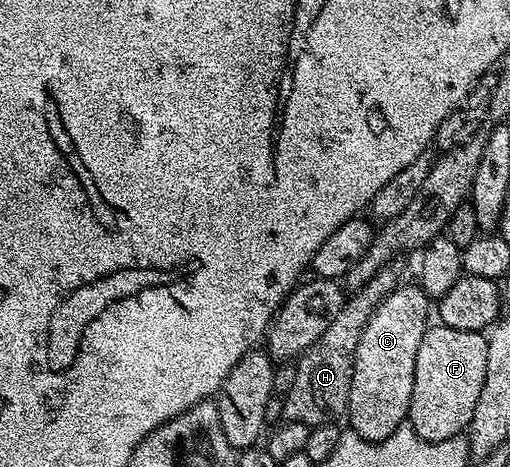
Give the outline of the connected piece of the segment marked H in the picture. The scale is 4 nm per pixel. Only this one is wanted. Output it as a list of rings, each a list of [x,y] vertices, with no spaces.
[[[392,264],[381,268],[369,284],[350,291],[349,297],[344,301],[341,312],[317,336],[317,340],[303,354],[300,354],[294,363],[295,375],[293,388],[282,395],[284,400],[283,418],[288,422],[300,422],[306,426],[325,426],[338,423],[346,415],[349,388],[353,380],[353,360],[357,352],[357,340],[361,340],[361,332],[365,332],[365,324],[369,316],[381,304],[381,300],[395,287],[400,285],[403,270],[399,264]]]

